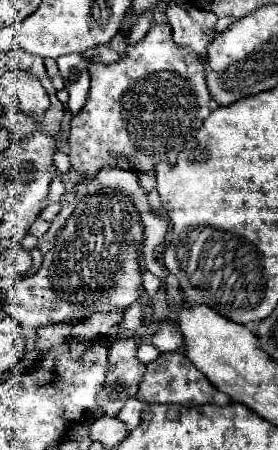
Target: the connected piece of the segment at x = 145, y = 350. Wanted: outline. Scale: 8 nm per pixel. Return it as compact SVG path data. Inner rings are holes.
M143 344L143 346L139 346L139 350L137 350L137 358L139 358L143 364L149 364L149 362L157 360L157 356L159 356L159 352L157 352L157 348L155 348L153 344Z

